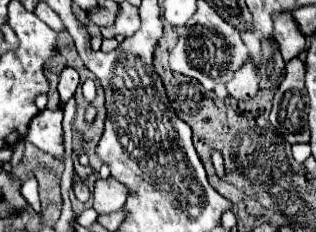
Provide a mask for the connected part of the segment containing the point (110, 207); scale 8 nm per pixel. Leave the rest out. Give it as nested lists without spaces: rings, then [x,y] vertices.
[[[97,179],[95,181],[95,211],[99,215],[109,215],[119,211],[125,205],[127,199],[127,189],[115,181],[115,179]]]

